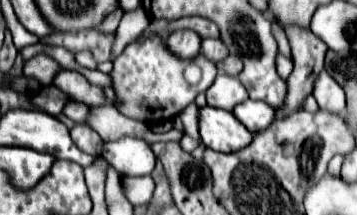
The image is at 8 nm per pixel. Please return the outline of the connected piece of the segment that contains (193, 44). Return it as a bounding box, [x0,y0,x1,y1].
[167,30,201,58]

